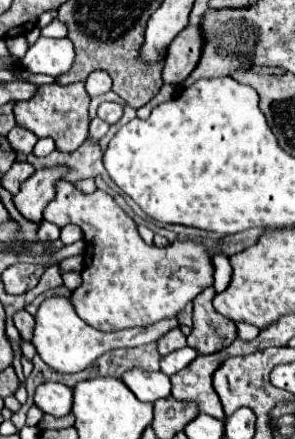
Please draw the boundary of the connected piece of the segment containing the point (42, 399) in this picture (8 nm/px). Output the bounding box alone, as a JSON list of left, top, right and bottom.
[34,382,72,416]

